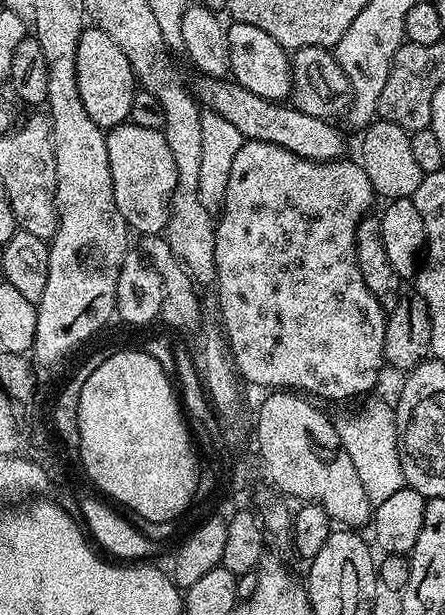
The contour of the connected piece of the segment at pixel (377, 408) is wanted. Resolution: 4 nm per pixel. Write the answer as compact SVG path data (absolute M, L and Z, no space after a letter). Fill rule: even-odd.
M389 400L368 402L359 413L342 422L339 420L336 428L344 451L348 451L348 459L356 466L356 475L360 475L360 483L364 483L364 491L372 503L389 499L395 491L404 488L406 476L400 463L394 406Z

